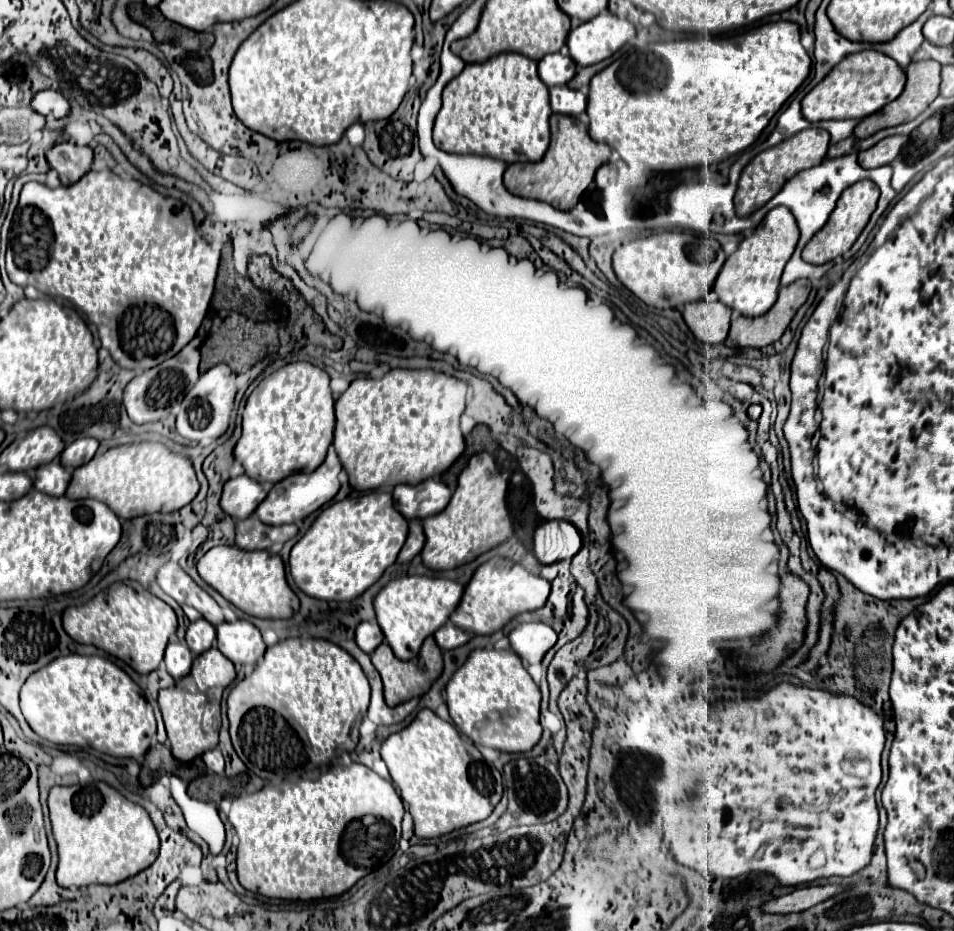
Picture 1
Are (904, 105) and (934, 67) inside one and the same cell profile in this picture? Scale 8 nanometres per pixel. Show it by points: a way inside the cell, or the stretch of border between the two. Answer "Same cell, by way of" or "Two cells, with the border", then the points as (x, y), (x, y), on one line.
Same cell, by way of (919, 86)

